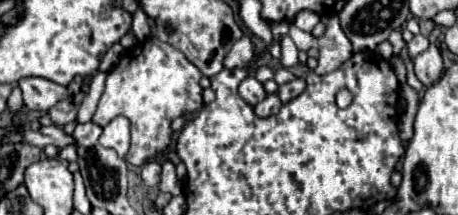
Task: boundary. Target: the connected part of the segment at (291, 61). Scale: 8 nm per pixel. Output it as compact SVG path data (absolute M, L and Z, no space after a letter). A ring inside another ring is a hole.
M288 35L282 39L282 65L284 67L298 65L298 47L294 45L294 41Z

